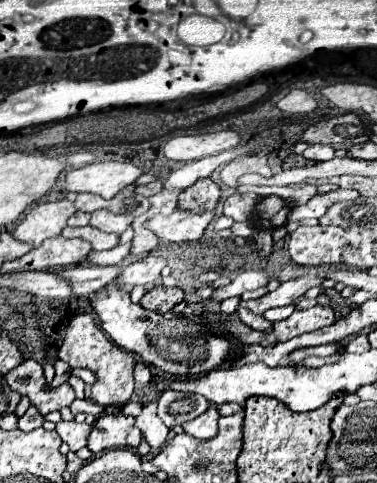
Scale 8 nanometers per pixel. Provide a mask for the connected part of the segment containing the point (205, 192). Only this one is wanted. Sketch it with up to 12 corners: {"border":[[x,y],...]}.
{"border":[[203,178],[179,194],[177,208],[215,210],[221,188]]}

